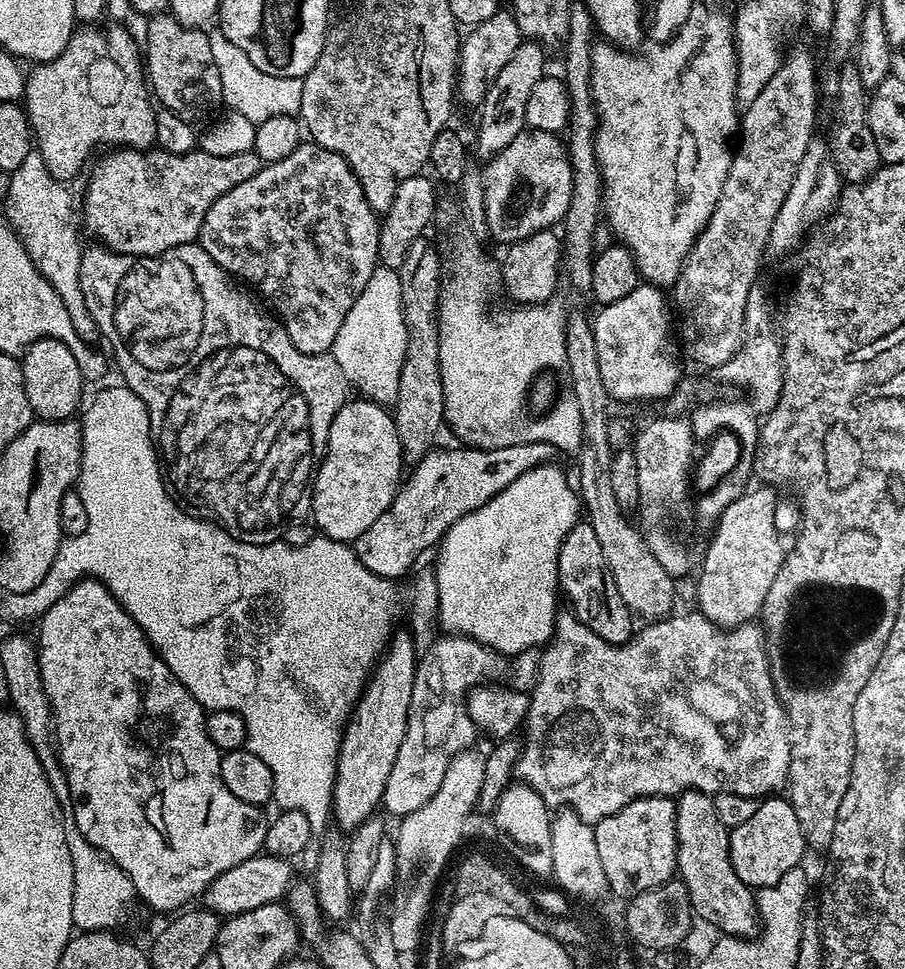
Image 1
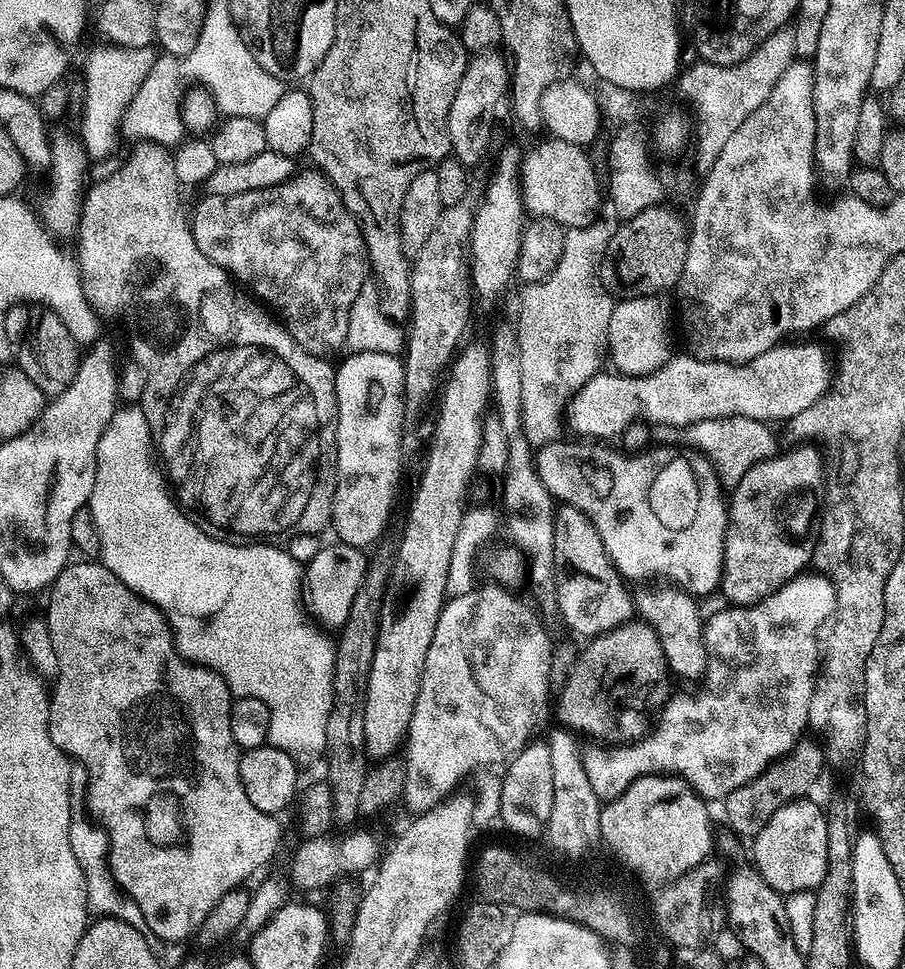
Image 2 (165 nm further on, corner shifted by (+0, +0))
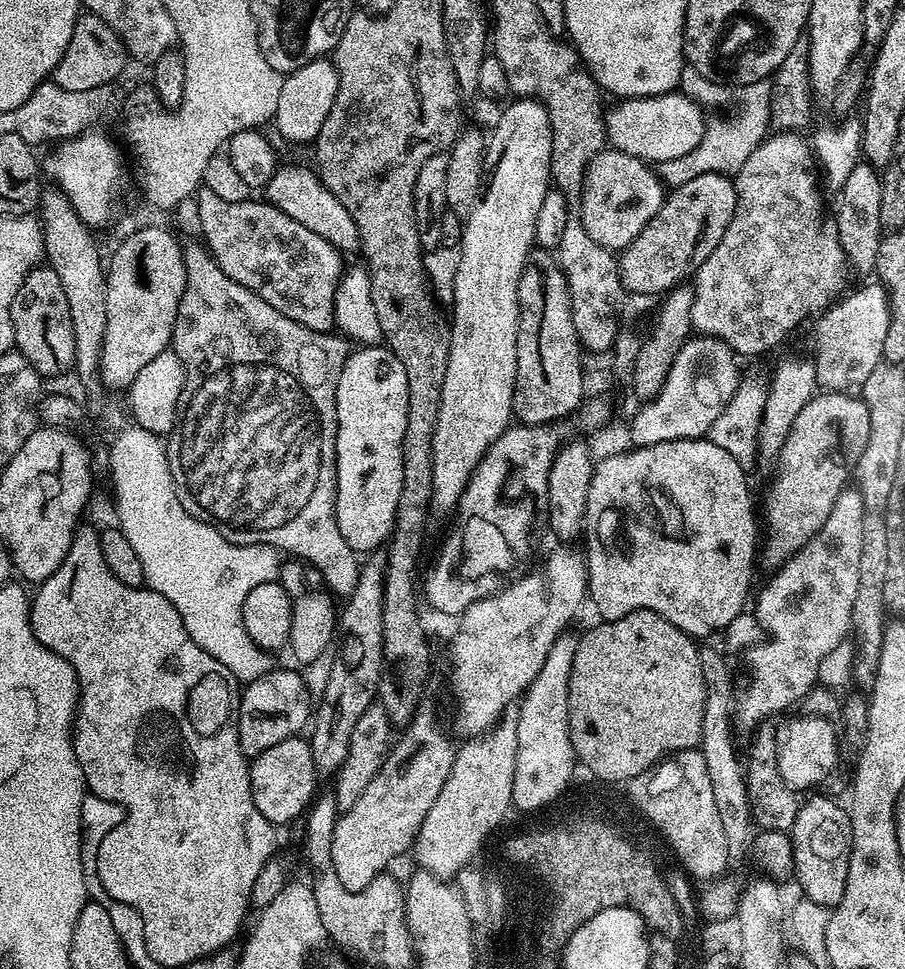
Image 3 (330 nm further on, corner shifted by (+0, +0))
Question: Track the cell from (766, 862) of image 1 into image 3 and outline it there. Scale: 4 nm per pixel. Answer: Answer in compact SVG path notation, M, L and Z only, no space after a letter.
M824 794L805 800L790 829L794 850L794 880L800 883L807 899L834 909L842 902L846 890L848 863L852 853L852 822L847 811Z

